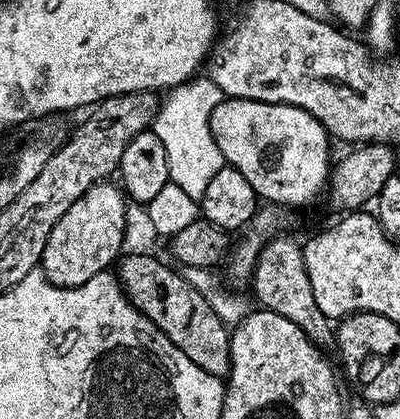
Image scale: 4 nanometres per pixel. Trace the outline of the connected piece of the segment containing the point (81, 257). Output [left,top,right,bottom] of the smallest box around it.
[41,182,129,287]

